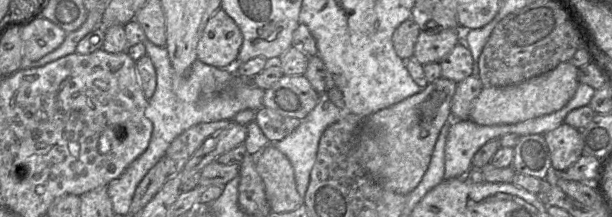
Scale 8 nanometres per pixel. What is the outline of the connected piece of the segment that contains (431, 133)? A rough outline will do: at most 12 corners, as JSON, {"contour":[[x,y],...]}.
{"contour":[[457,83],[363,118],[357,158],[385,189],[420,183]]}

